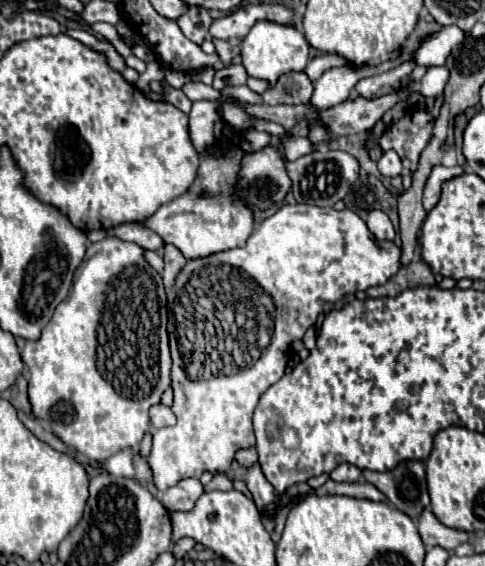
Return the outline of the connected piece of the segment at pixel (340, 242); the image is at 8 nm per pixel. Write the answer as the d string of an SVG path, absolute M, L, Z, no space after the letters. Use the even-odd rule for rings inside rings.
M297 203L283 205L277 213L267 217L251 233L245 247L187 261L175 285L167 289L167 333L173 357L171 411L177 423L153 431L149 467L153 469L155 487L165 491L183 477L199 479L203 471L225 473L239 449L253 447L253 409L259 397L283 377L293 353L291 343L303 339L305 331L315 325L325 303L335 303L349 293L367 291L369 287L389 281L401 267L399 259L401 249L391 241L375 241L357 213ZM207 321L213 327L211 333L207 331Z

